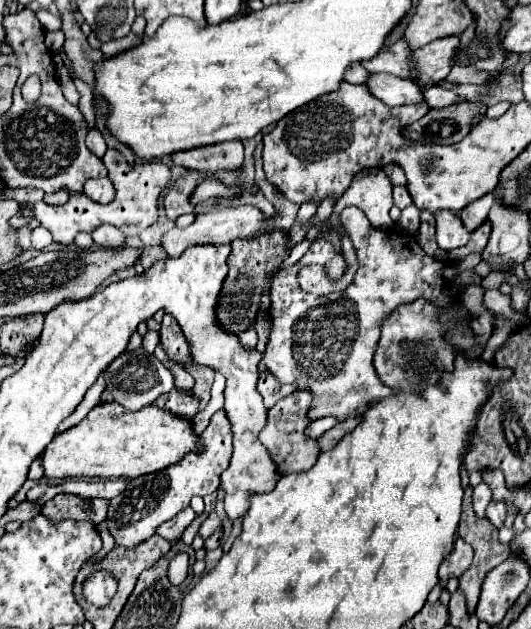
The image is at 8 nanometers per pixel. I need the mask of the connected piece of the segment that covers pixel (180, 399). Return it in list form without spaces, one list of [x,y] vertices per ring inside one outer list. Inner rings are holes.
[[[172,390],[164,396],[160,396],[154,406],[166,410],[166,412],[172,412],[184,420],[192,418],[196,412],[198,412],[198,400],[194,398],[192,392],[180,392],[180,390]]]

